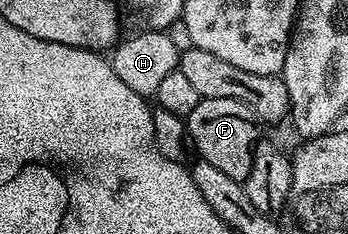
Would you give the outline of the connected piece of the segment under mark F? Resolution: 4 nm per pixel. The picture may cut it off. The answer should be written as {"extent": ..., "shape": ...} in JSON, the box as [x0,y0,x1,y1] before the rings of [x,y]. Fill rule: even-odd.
{"extent":[187,98,263,184],"shape":[[[202,98],[199,104],[195,104],[195,112],[191,112],[187,119],[187,138],[192,148],[197,149],[195,154],[198,159],[243,184],[251,172],[253,149],[263,138],[261,128],[262,123],[247,104],[237,99]]]}

